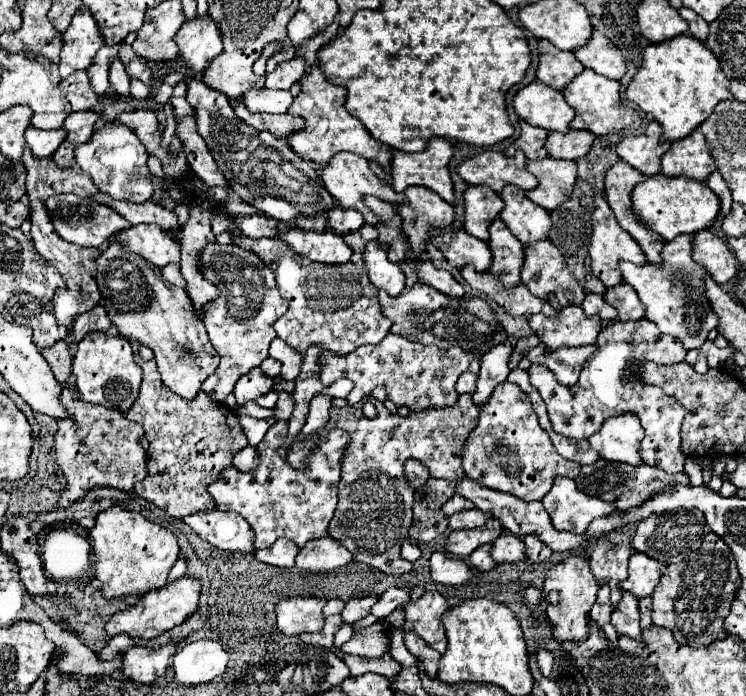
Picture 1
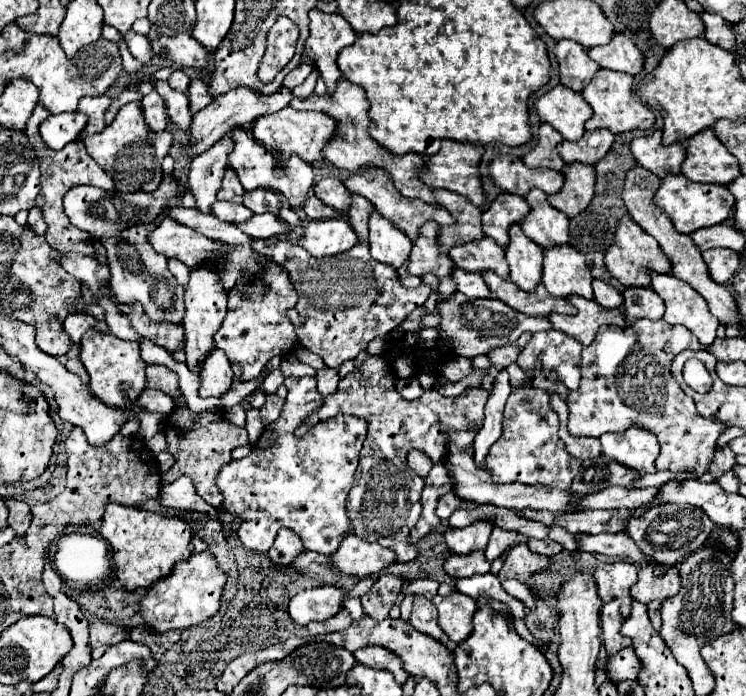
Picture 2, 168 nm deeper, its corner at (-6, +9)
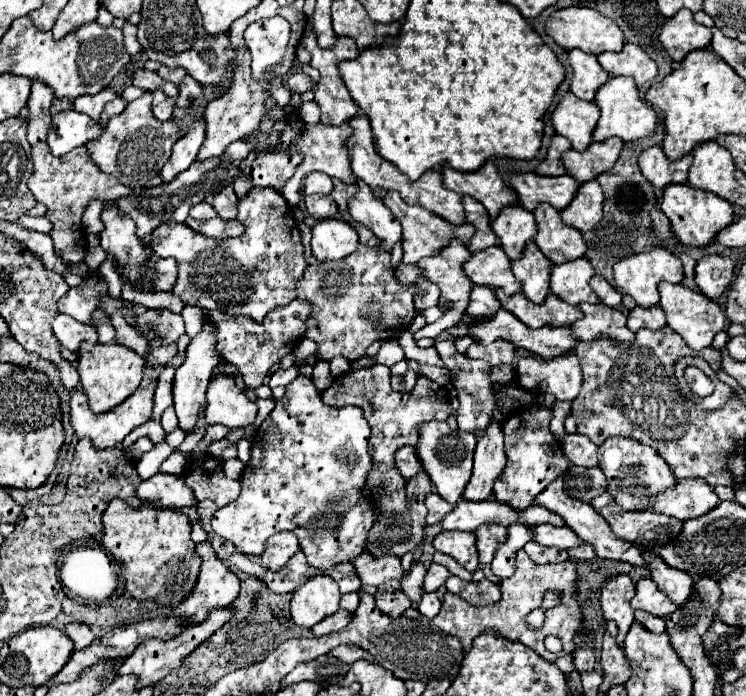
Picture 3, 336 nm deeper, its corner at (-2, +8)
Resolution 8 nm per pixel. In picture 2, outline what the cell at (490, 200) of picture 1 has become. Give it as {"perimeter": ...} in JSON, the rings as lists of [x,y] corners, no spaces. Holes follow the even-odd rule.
{"perimeter":[[[502,193],[482,215],[482,229],[488,237],[492,237],[498,245],[506,247],[510,243],[508,229],[514,223],[520,223],[530,213],[530,205],[524,197],[514,193]]]}

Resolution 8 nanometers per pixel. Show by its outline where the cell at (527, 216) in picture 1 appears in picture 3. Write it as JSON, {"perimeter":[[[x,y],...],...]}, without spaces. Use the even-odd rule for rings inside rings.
{"perimeter":[[[538,204],[534,218],[538,224],[534,242],[546,258],[550,258],[554,264],[562,264],[566,260],[584,256],[586,244],[582,240],[582,234],[576,228],[562,224],[558,210],[554,210],[550,204]]]}

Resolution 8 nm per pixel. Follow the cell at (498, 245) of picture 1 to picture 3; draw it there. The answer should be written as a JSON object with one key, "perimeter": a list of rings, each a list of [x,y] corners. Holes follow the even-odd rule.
{"perimeter":[[[530,240],[518,260],[512,260],[512,272],[516,280],[522,284],[522,294],[534,304],[542,302],[548,294],[550,282],[550,260],[538,250],[538,246]]]}

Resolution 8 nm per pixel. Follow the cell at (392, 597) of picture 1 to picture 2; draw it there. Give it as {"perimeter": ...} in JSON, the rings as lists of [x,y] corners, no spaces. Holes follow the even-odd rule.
{"perimeter":[[[414,579],[412,583],[404,583],[402,593],[412,593],[412,595],[424,595],[426,599],[432,599],[438,595],[438,581],[434,579]]]}

